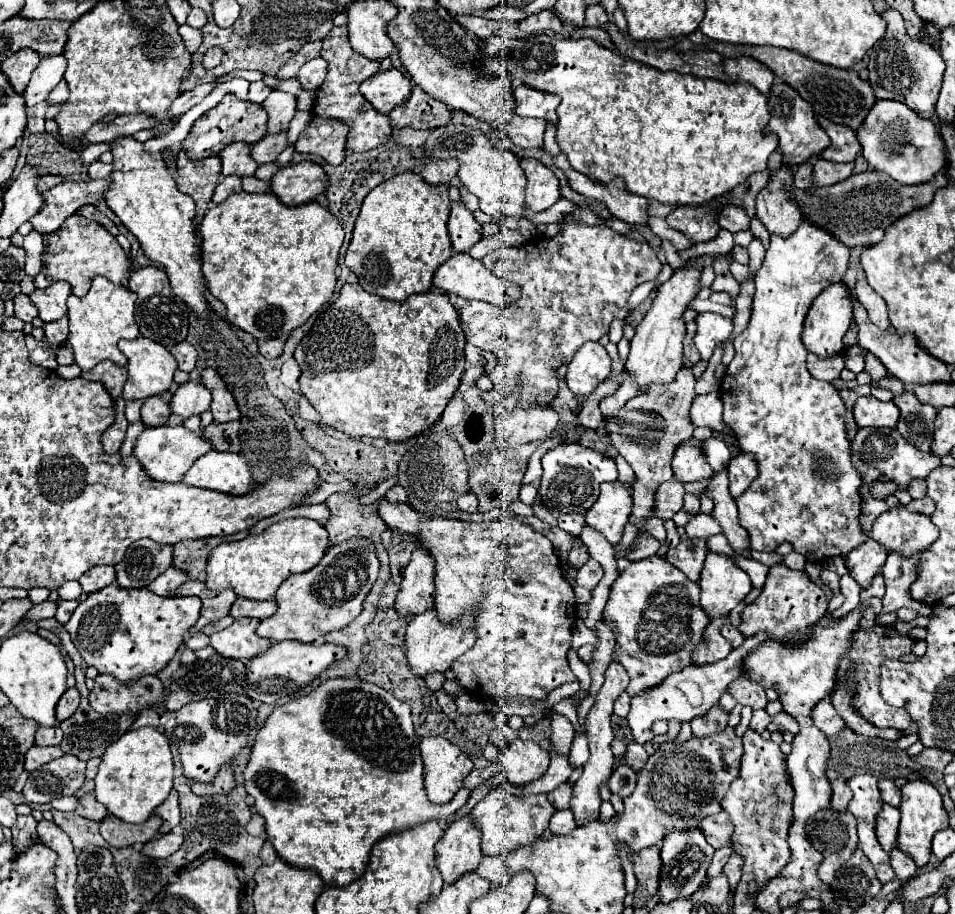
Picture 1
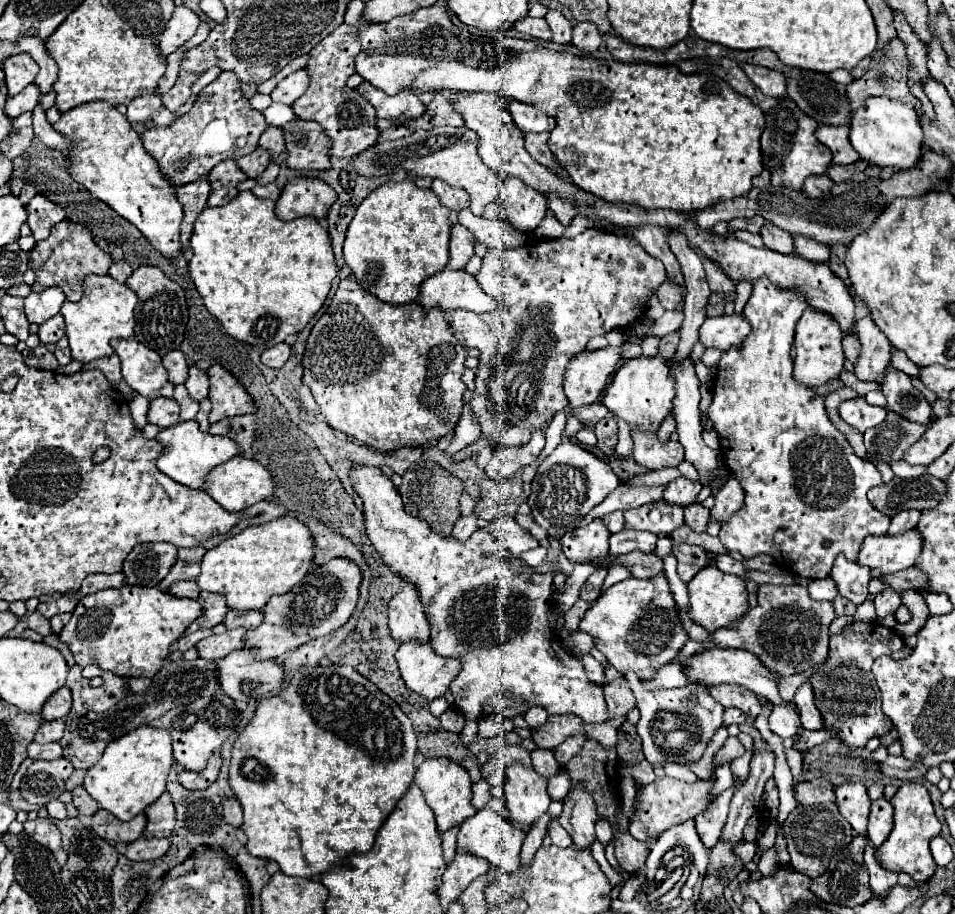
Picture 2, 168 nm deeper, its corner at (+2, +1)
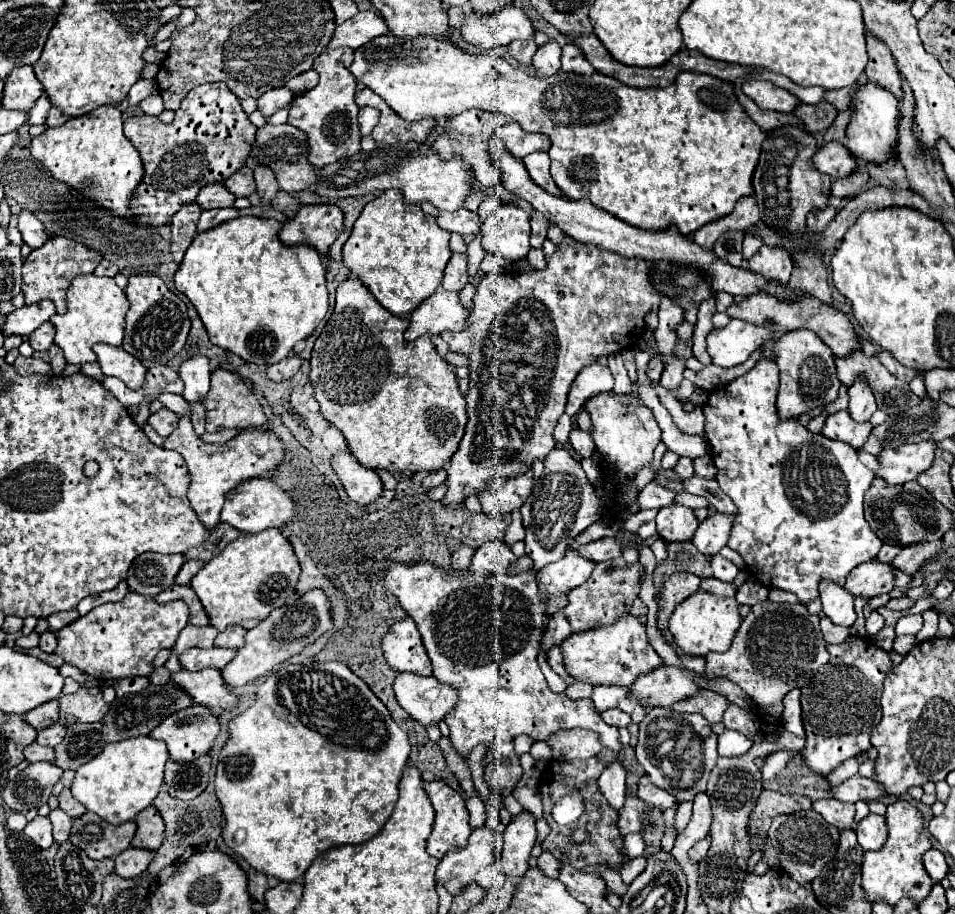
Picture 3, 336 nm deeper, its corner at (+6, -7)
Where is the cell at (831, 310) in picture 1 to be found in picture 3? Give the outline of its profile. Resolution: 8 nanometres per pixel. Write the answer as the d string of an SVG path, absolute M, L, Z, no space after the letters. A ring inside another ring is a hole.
M790 330L780 336L774 346L776 364L780 368L780 392L778 392L778 410L780 416L800 416L822 404L830 404L838 398L840 380L836 376L836 360L830 346L826 346L810 330Z

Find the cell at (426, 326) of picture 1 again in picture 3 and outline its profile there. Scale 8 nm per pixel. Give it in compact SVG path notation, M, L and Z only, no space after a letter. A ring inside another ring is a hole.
M348 278L346 282L342 282L336 290L336 306L334 306L334 312L330 316L330 320L326 322L322 334L316 338L316 344L314 344L314 350L312 350L312 358L310 358L310 382L314 386L314 398L318 400L320 408L322 408L322 416L332 424L336 426L346 442L348 442L348 448L350 452L358 458L358 462L366 468L386 468L390 472L418 472L418 470L438 470L442 468L450 458L452 454L458 450L458 442L462 440L462 434L464 434L464 426L466 426L466 400L462 396L462 392L458 390L458 378L454 374L454 368L436 352L432 340L428 334L422 334L418 340L414 342L406 342L404 340L404 330L408 328L408 318L402 318L402 316L394 316L390 314L388 310L384 310L374 296L370 296L370 292L364 288L362 282L358 282L356 278Z

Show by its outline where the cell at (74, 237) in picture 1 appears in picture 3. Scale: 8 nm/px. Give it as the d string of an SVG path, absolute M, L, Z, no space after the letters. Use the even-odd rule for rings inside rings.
M52 236L48 238L40 248L32 250L30 256L24 260L22 266L22 292L26 296L26 304L36 304L40 300L52 300L56 304L56 312L64 314L68 310L66 304L66 292L74 280L74 276L80 274L92 274L94 268L100 262L100 254L86 248L80 242L74 242L66 236Z

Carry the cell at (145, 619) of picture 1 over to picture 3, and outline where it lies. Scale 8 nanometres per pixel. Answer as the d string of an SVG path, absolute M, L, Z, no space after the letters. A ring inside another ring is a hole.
M128 592L124 600L102 604L90 610L90 614L80 616L58 630L56 654L62 656L64 662L100 680L150 676L156 654L162 648L174 646L178 634L188 624L188 614L186 604L182 602L156 604L156 600L150 596Z

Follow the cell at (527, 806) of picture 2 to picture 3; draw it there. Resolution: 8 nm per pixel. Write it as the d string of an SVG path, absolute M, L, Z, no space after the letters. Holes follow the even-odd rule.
M522 810L512 816L510 824L504 830L504 852L500 864L508 878L514 884L520 884L522 876L528 870L528 858L536 844L536 818L532 812Z

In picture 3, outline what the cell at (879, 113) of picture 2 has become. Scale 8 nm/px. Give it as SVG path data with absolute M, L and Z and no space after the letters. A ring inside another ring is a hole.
M866 82L854 96L852 104L856 106L850 124L846 128L846 148L860 160L870 164L886 164L896 158L898 144L898 100L874 82Z

